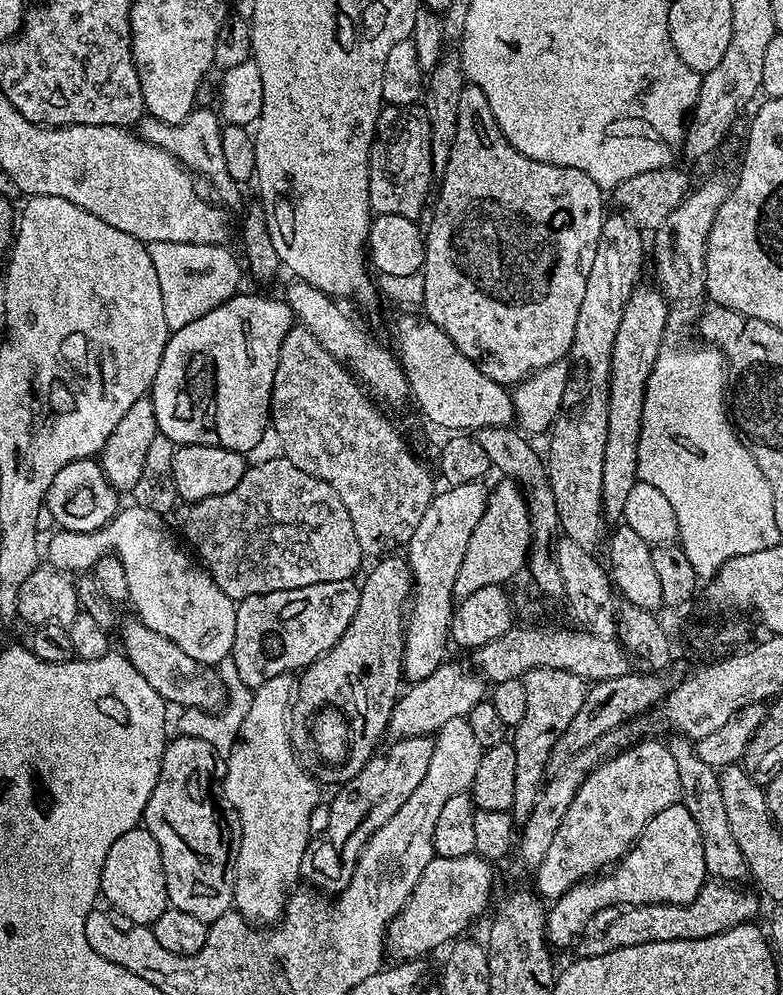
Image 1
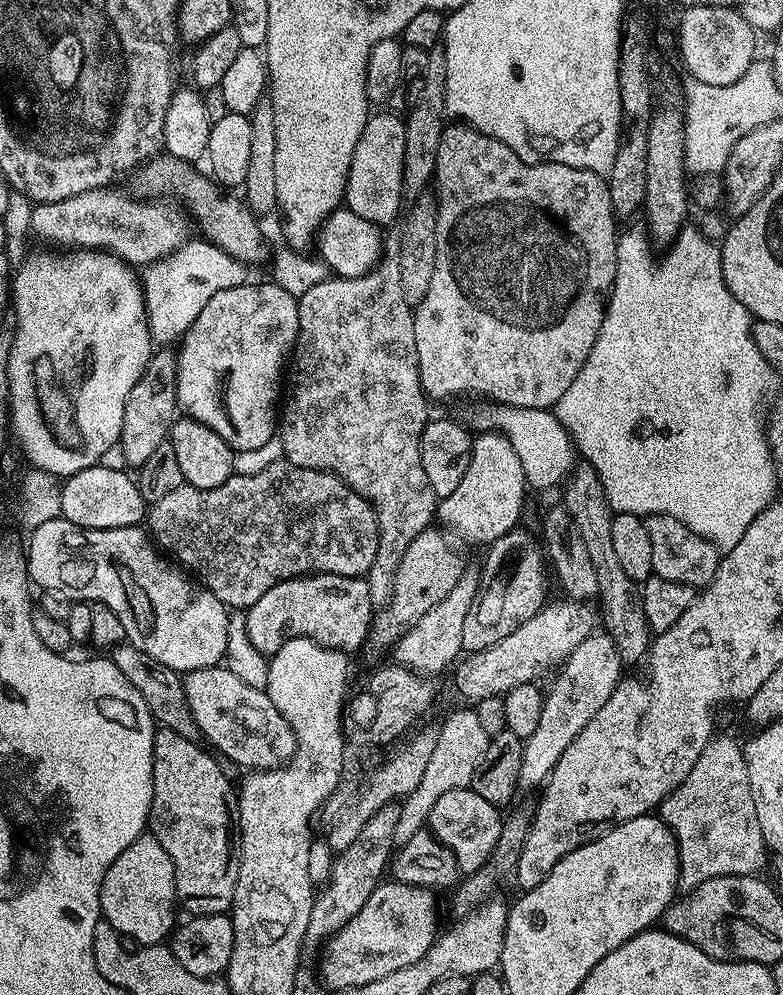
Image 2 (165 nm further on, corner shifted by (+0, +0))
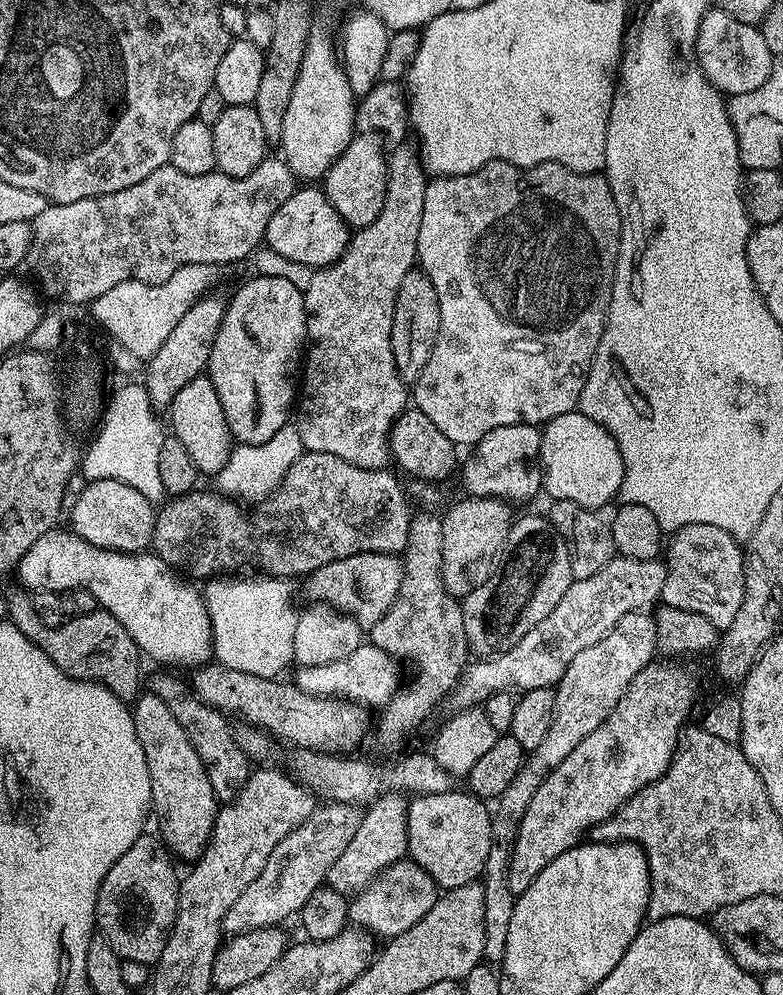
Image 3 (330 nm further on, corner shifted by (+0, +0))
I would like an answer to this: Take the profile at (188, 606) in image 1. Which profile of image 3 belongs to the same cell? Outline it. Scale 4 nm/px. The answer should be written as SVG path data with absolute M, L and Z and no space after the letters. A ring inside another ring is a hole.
M53 530L42 534L30 550L20 559L18 573L20 580L29 593L34 592L75 592L84 588L94 594L97 605L103 611L110 613L122 626L126 626L126 634L134 638L145 657L157 660L160 666L177 664L180 668L195 670L202 664L213 659L212 654L212 623L206 610L201 589L195 588L177 569L170 567L161 556L151 550L142 552L115 552L94 546L71 530Z

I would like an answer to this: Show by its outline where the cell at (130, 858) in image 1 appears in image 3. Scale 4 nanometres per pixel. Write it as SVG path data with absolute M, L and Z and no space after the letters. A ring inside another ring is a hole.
M145 834L137 838L134 846L110 866L110 874L102 878L102 886L98 890L98 902L96 903L96 928L99 935L110 942L110 946L121 958L121 961L132 964L155 965L160 957L162 946L166 942L169 930L178 910L178 898L180 897L180 880L176 876L176 868L172 865L173 857L159 835Z

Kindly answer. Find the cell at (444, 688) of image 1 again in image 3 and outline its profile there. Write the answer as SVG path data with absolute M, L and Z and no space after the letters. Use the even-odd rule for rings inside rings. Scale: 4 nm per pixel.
M392 792L367 805L365 816L359 817L360 825L350 838L350 846L338 854L338 862L330 866L326 884L345 894L361 892L374 877L379 876L391 864L405 857L408 851L408 805L407 795Z

